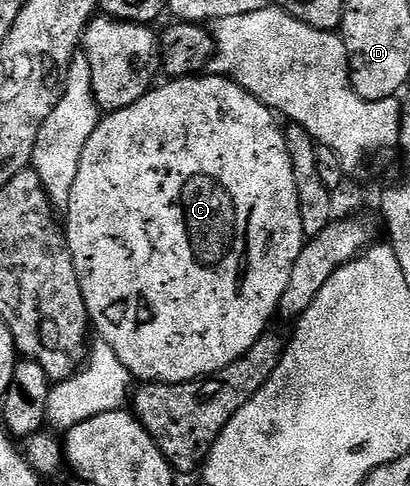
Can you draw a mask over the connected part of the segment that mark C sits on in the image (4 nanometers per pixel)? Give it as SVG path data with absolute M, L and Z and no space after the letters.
M201 73L186 79L168 79L161 87L156 85L149 89L138 101L134 101L134 105L105 114L101 118L100 124L94 129L90 141L86 141L86 149L82 149L82 161L78 165L78 177L74 177L74 189L70 189L70 201L66 208L68 216L62 219L62 234L66 240L67 249L72 254L72 264L76 270L78 285L82 289L82 297L88 310L91 326L94 328L95 334L96 331L100 334L97 336L102 342L110 345L110 349L114 349L118 361L122 361L122 365L126 365L133 380L150 383L189 383L191 379L205 378L215 371L226 369L226 365L238 361L238 357L245 355L260 340L260 336L269 330L268 322L277 314L279 299L287 285L291 266L298 259L300 251L296 248L296 243L302 238L298 197L294 193L292 185L292 162L288 156L288 145L284 142L284 132L279 126L276 128L276 122L278 122L277 116L263 103L257 101L246 89L239 87L233 79L226 79L223 75Z

